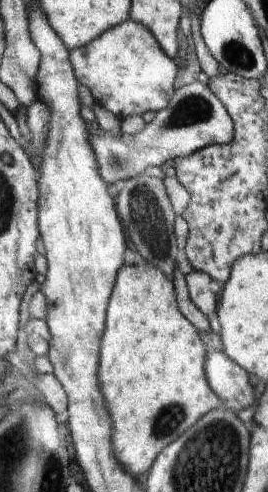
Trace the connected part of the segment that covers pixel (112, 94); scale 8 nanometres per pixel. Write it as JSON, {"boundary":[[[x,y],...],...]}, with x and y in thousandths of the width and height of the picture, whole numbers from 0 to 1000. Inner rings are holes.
{"boundary":[[[474,39],[310,98],[261,104],[284,161],[340,187],[354,213],[384,217],[437,242],[530,236],[541,226],[627,220],[653,193],[660,132],[612,108],[582,75],[526,45]]]}

